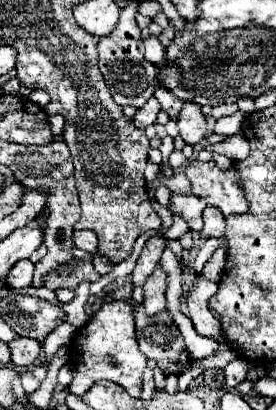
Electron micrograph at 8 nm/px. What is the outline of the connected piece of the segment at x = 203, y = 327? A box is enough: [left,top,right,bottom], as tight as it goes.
[187,274,225,342]

